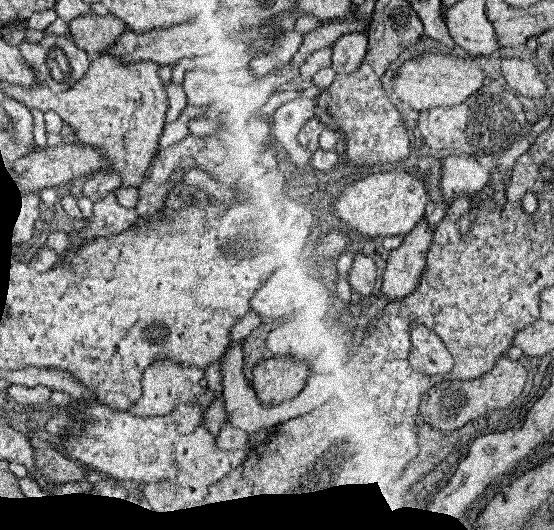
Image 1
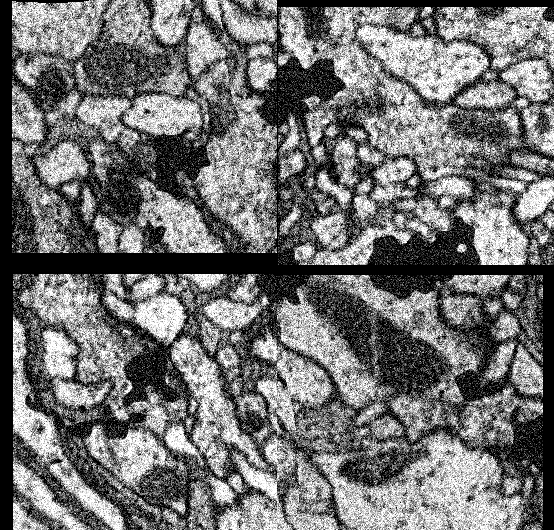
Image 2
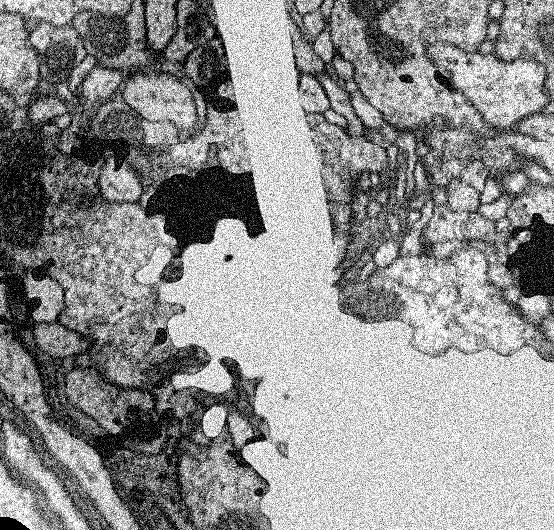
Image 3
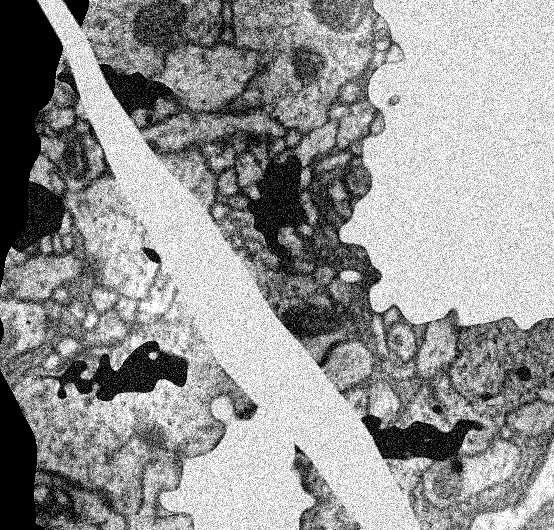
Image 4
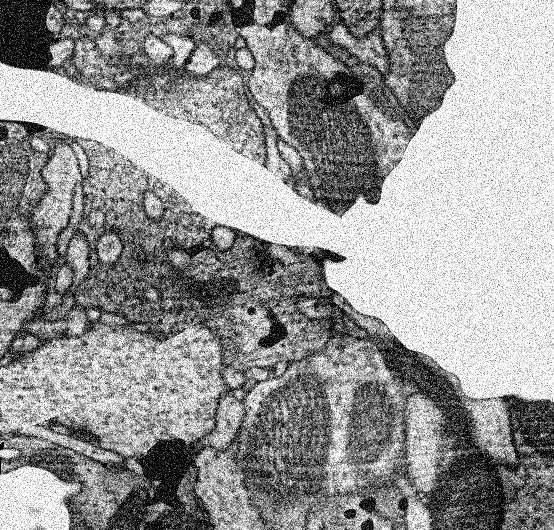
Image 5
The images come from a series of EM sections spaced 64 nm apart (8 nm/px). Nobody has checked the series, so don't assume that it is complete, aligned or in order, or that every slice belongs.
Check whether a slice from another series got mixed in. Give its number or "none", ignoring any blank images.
5

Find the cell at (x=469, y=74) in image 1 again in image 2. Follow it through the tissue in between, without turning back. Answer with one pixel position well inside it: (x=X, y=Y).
(x=163, y=117)

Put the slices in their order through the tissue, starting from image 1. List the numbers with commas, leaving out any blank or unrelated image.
1, 4, 3, 2

